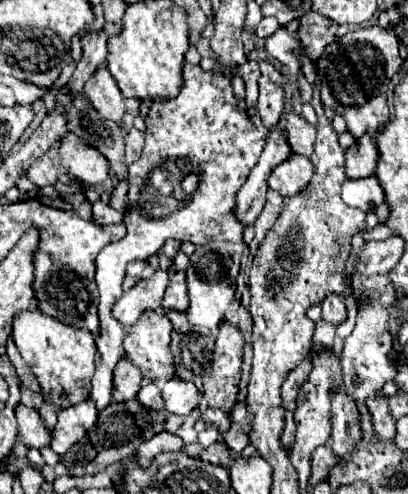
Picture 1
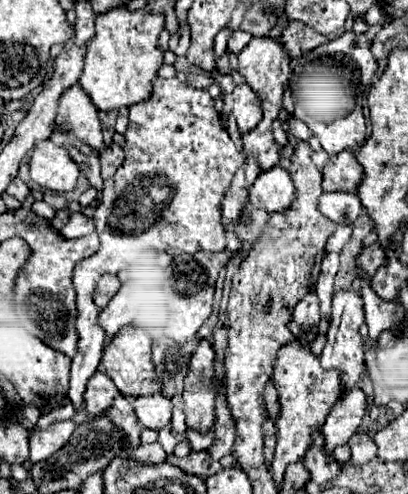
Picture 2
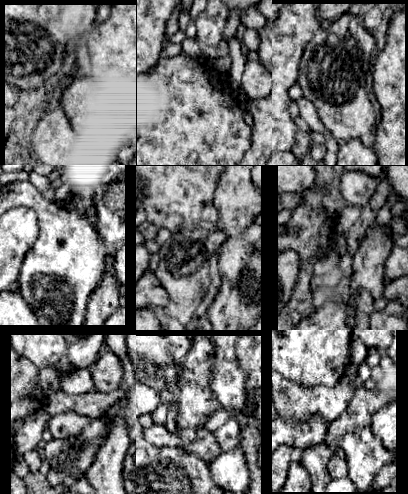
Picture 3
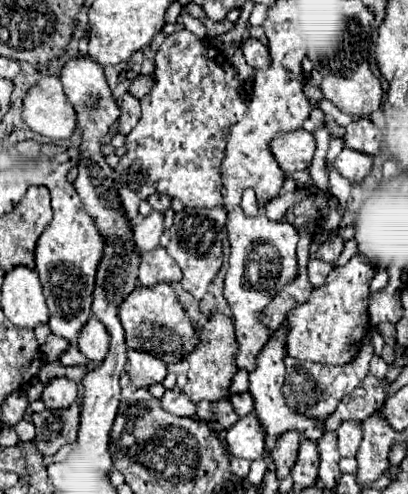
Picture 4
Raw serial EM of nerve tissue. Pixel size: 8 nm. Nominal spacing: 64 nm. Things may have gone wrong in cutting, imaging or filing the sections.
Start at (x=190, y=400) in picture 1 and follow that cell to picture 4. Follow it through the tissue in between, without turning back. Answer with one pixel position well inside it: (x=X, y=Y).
(x=145, y=370)

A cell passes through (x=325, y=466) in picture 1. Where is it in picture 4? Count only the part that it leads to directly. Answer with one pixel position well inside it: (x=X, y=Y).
(x=285, y=452)

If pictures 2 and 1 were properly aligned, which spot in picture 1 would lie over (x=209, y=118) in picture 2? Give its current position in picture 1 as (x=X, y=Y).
(x=235, y=106)

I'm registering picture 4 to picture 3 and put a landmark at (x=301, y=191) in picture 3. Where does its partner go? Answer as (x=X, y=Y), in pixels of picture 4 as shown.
(x=296, y=167)

